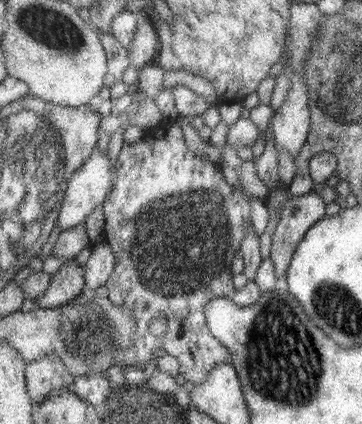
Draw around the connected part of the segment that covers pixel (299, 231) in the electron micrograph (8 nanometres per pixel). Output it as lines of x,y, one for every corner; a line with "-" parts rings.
319,192
289,197
282,209
271,254
275,262
277,276
282,283
287,276
292,259
307,232
327,215
327,203

